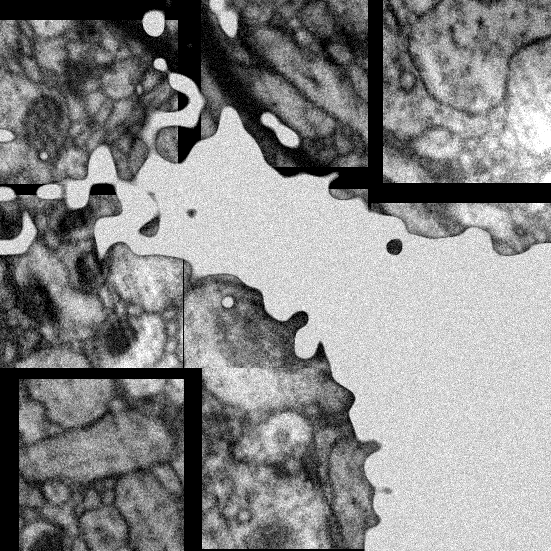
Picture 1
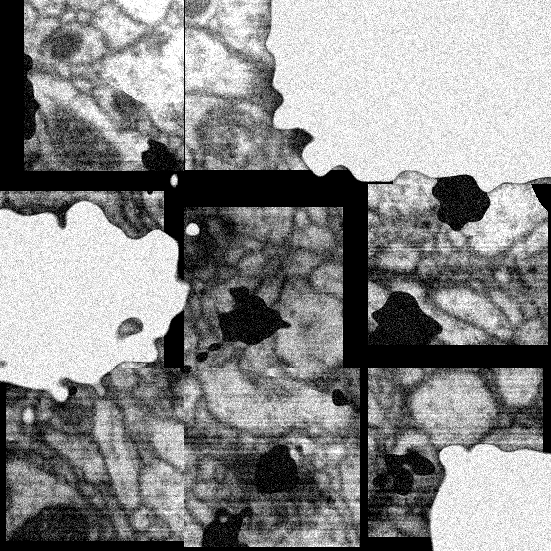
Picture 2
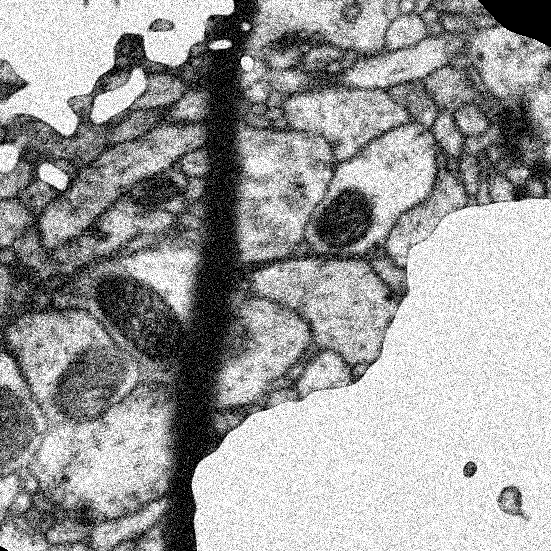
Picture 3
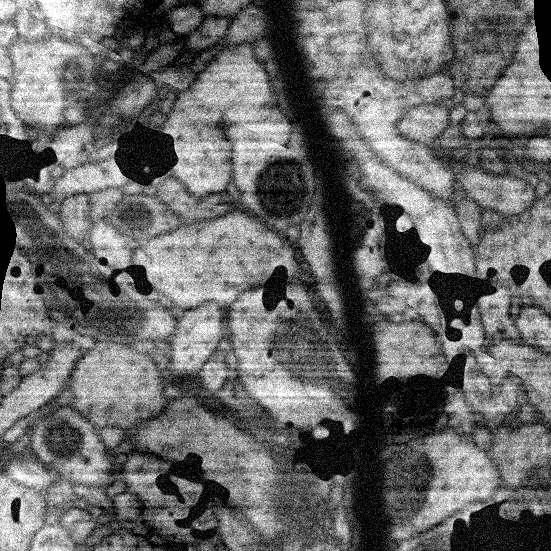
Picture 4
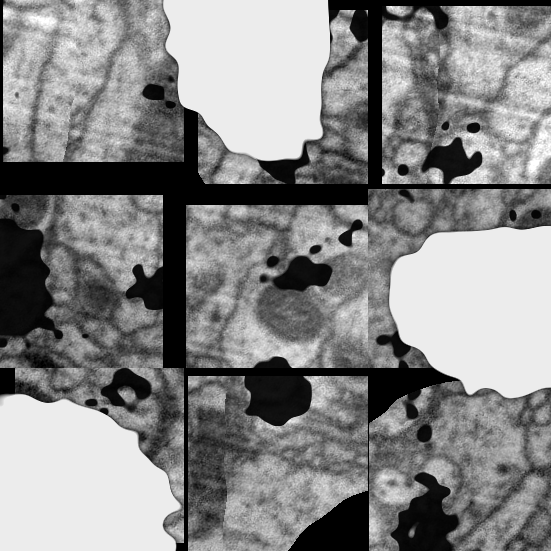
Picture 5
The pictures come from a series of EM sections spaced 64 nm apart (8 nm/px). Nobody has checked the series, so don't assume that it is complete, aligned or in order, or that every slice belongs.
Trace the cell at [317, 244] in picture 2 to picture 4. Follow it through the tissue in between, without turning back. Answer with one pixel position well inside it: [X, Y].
[222, 0]

